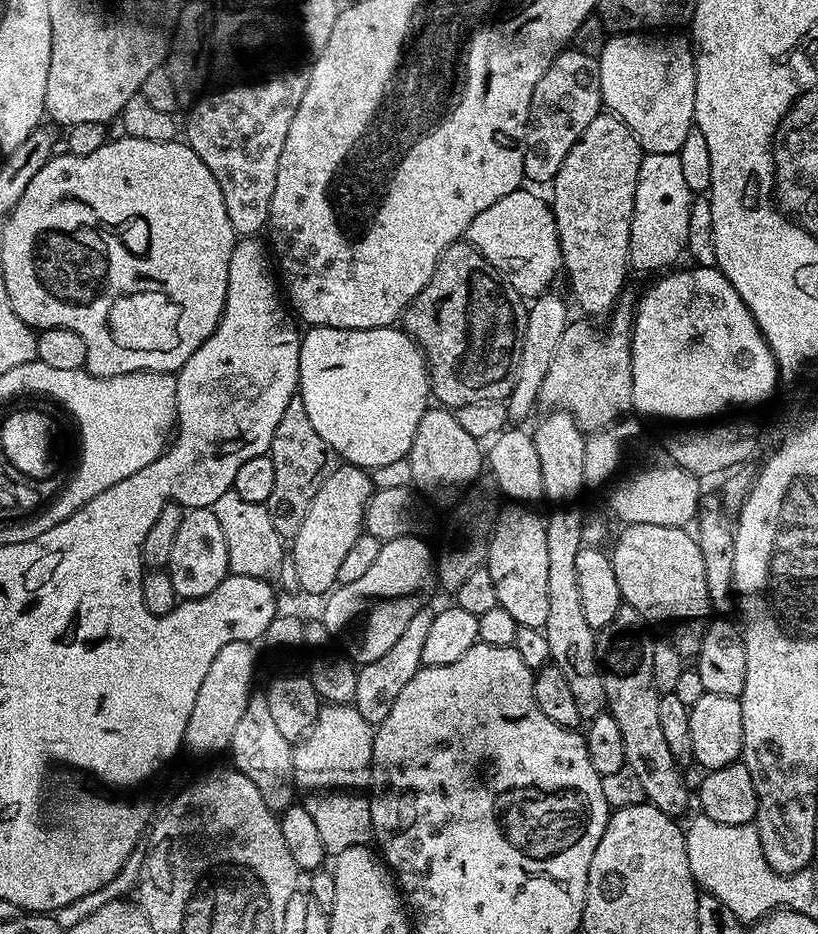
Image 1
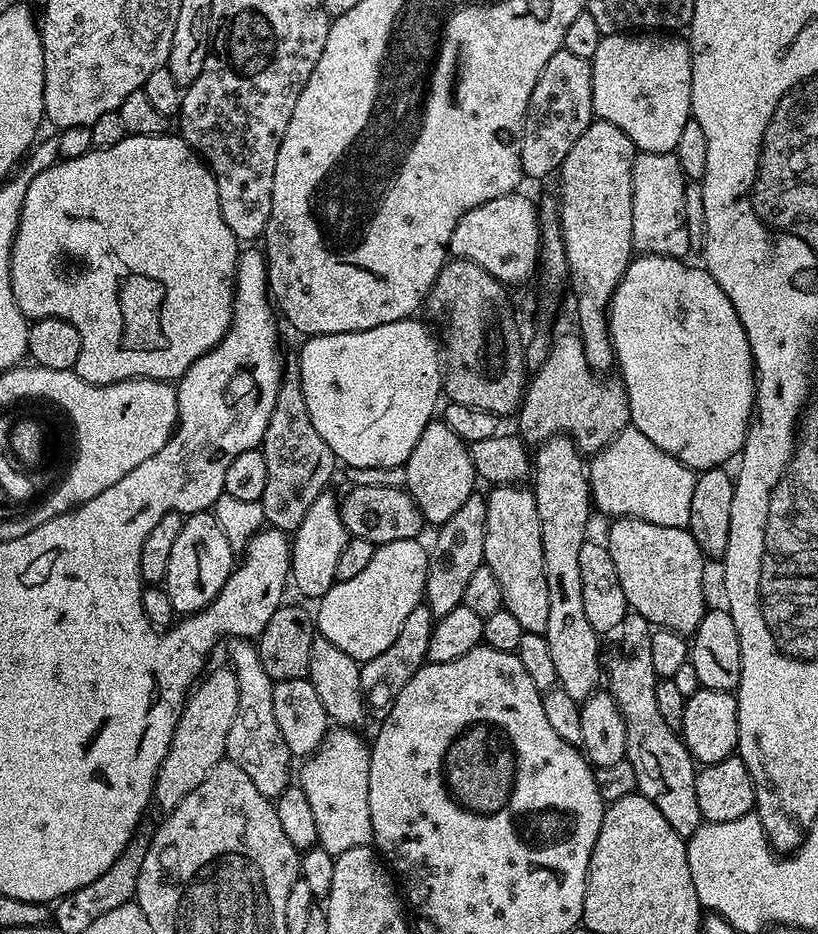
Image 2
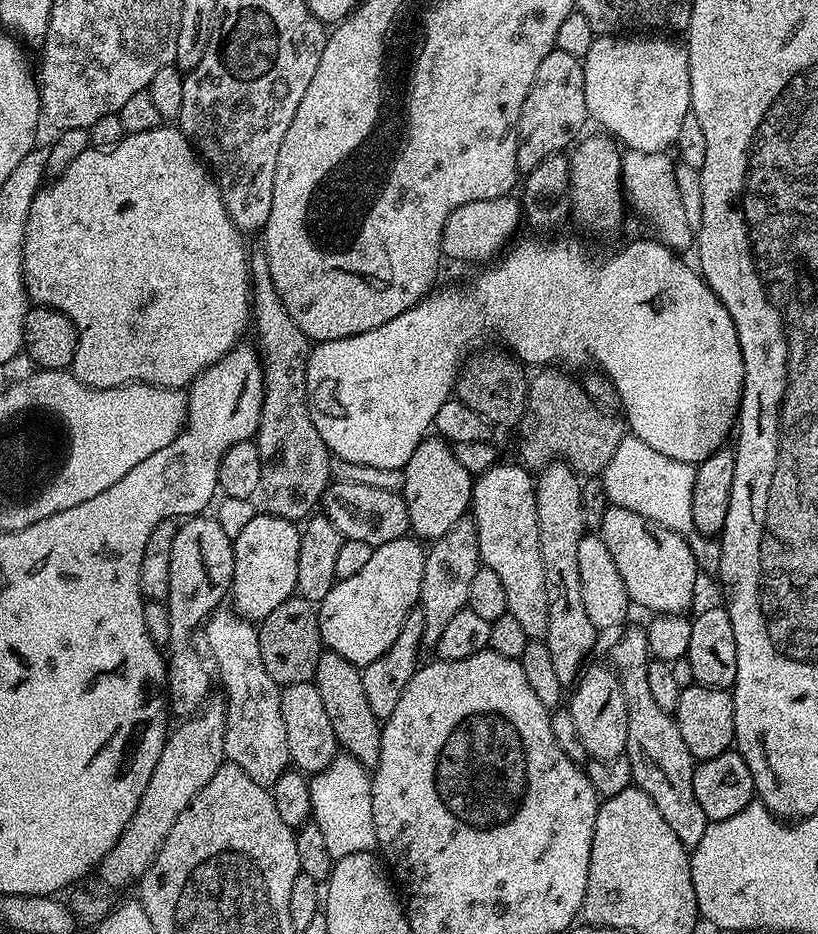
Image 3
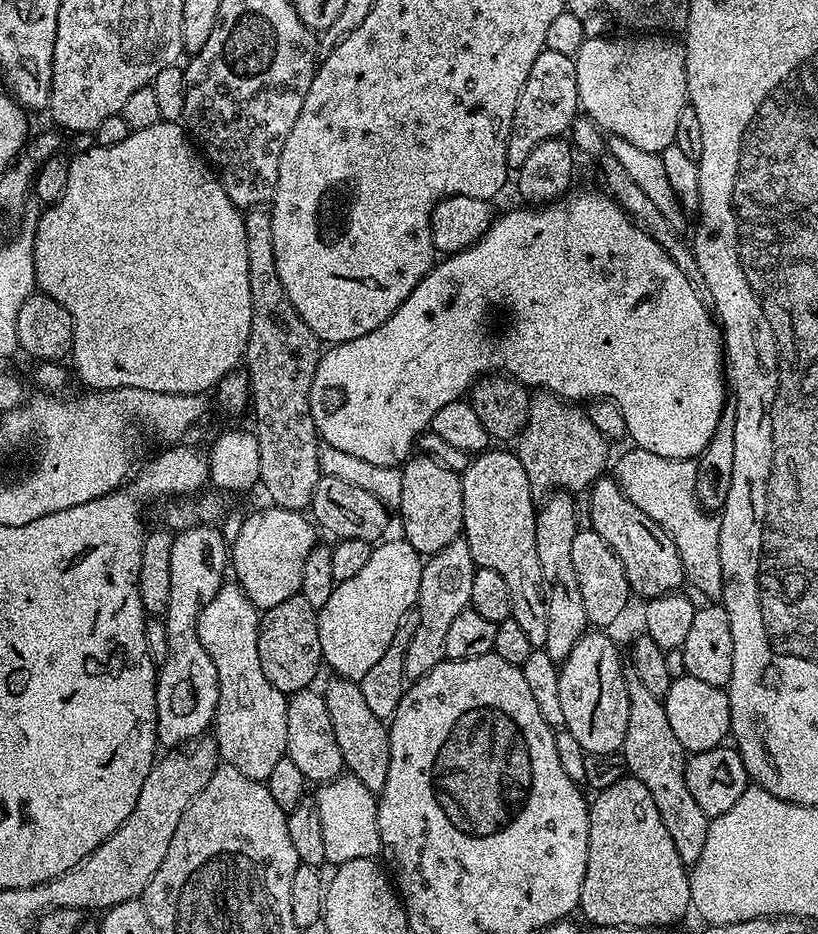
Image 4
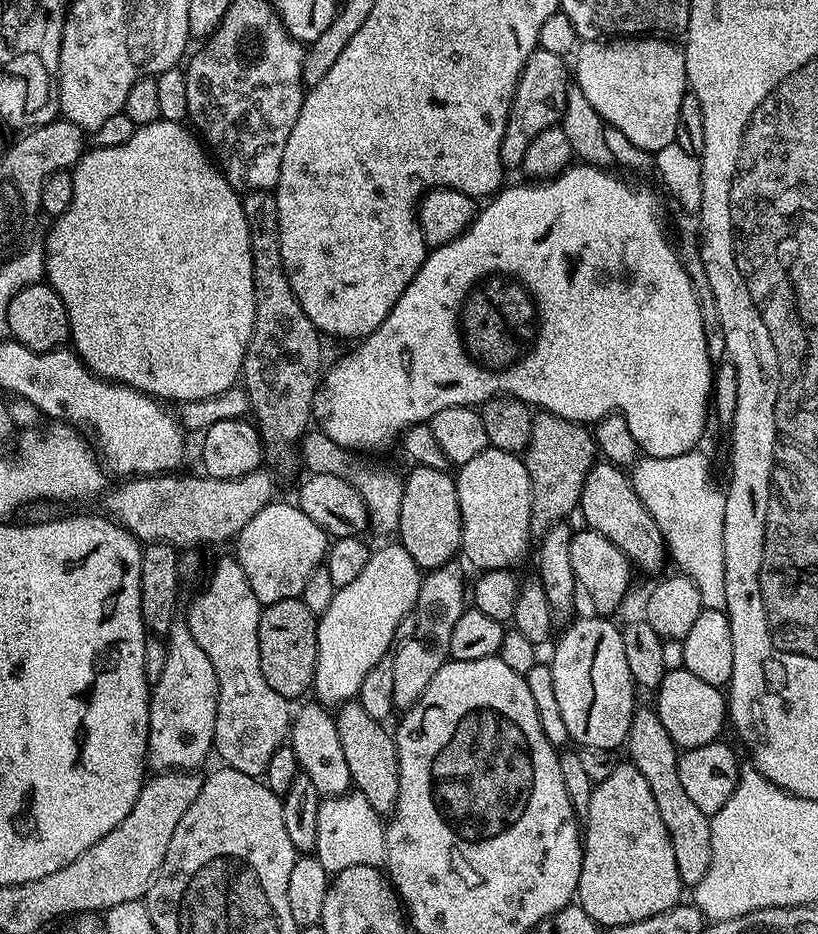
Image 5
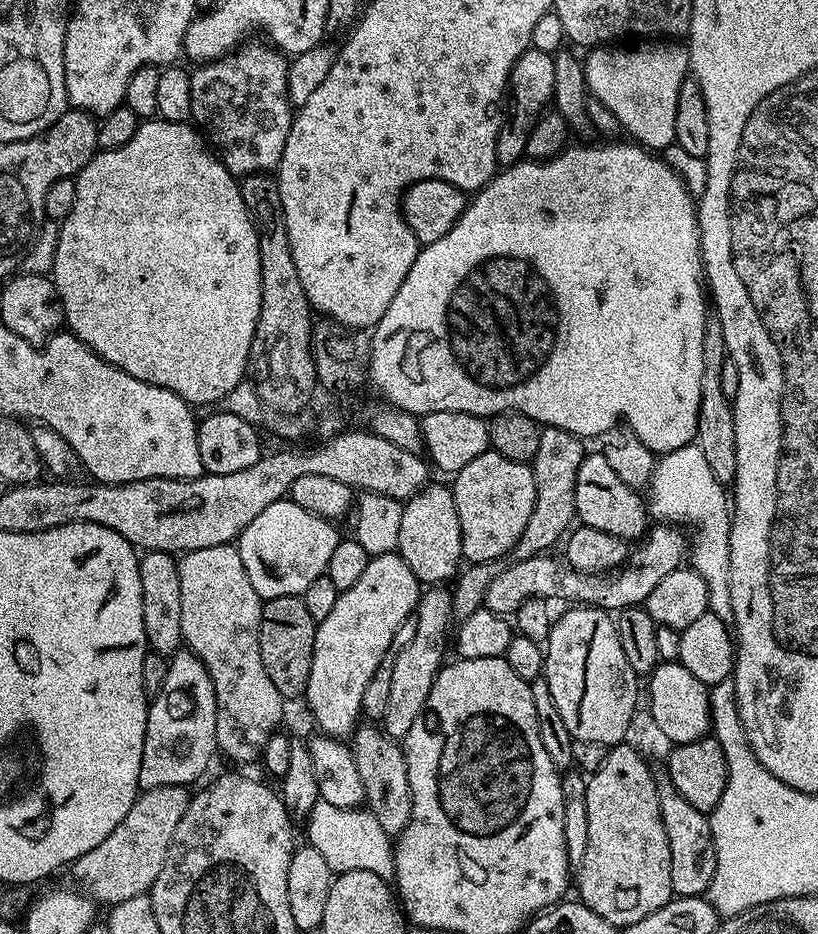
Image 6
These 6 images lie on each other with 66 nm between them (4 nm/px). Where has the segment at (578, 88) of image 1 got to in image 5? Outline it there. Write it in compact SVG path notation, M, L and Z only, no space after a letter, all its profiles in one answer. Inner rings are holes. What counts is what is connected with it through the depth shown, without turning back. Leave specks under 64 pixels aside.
M537 48L534 54L530 54L530 58L524 63L510 106L508 125L502 134L500 157L502 166L506 170L519 169L522 158L526 154L526 146L530 146L530 142L534 142L534 138L538 138L542 130L557 127L564 117L566 94L570 87L570 68L569 65L567 68L564 63L566 63L565 57L550 54L550 50L541 48Z

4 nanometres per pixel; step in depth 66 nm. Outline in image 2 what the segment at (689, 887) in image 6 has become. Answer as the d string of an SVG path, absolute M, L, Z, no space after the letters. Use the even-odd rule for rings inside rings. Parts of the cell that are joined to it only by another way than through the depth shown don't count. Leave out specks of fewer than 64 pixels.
M629 611L626 618L622 618L622 622L618 622L618 626L614 626L614 630L610 630L606 634L606 639L602 644L602 651L600 653L600 666L603 675L606 677L607 691L611 692L613 698L616 699L617 706L620 707L620 713L624 719L626 726L626 759L630 762L630 766L634 766L634 778L636 779L636 792L644 796L650 802L654 802L654 806L658 806L658 810L662 810L662 818L666 818L666 822L670 822L670 826L679 836L685 838L694 834L694 830L698 830L702 823L702 817L698 810L698 794L696 793L696 774L698 771L697 765L694 763L688 748L684 745L681 733L675 728L666 726L666 722L662 718L662 714L658 710L658 698L656 697L656 681L658 679L654 666L650 662L650 638L652 637L654 628L648 623L646 618L642 618L642 614Z

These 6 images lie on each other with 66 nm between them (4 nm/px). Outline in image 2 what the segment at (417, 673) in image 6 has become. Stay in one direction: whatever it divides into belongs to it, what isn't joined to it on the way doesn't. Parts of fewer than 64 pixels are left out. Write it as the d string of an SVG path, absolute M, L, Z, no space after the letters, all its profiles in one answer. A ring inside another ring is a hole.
M474 494L445 524L439 525L437 532L440 533L437 534L436 541L430 544L424 591L424 599L433 617L450 614L450 610L464 603L468 579L474 575L474 570L478 570L478 566L484 563L487 505L487 499L483 495Z

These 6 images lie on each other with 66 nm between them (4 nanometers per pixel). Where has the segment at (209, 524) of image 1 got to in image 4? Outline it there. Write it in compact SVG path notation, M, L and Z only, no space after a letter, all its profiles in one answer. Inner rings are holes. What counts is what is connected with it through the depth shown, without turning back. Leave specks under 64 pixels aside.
M200 524L175 533L174 550L170 550L170 606L166 606L162 617L168 653L166 662L158 666L156 673L156 739L165 749L175 750L190 740L199 740L213 727L220 683L218 670L214 670L214 662L210 662L210 654L206 654L206 646L198 642L198 614L202 614L206 602L226 583L224 571L228 572L229 568L230 544L219 527Z

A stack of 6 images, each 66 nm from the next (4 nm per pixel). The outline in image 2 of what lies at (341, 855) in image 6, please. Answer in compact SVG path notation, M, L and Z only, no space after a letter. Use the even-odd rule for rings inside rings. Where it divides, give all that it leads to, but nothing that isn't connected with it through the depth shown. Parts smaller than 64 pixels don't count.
M333 727L320 743L320 749L303 761L304 769L298 772L298 786L306 790L306 798L314 814L314 826L318 826L316 839L319 847L325 848L333 858L341 856L346 850L366 848L373 843L370 826L370 744L360 734L350 728Z

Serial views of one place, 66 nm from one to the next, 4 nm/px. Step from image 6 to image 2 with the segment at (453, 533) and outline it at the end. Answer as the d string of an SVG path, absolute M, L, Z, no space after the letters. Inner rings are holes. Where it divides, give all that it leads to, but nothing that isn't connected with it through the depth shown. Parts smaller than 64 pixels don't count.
M440 418L433 419L426 430L422 430L422 438L418 438L404 469L406 491L412 495L429 525L445 524L477 491L478 477L469 445Z

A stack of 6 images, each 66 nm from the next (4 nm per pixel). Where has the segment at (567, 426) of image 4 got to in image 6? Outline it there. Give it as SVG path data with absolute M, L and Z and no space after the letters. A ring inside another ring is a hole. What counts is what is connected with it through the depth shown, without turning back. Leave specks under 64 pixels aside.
M541 427L538 454L534 454L530 462L536 483L534 510L527 520L526 530L522 530L517 544L511 550L513 561L545 555L556 543L557 547L573 527L576 520L574 482L578 478L578 466L582 466L586 455L586 448L580 444L583 444L581 437L571 436L566 430Z

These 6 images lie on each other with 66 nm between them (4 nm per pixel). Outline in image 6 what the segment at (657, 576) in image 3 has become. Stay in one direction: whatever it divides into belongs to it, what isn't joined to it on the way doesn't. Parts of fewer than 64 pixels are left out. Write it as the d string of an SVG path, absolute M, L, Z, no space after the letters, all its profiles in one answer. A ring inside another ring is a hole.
M600 450L589 451L582 466L578 466L578 478L574 482L574 506L576 520L583 527L606 530L606 534L614 534L629 542L639 541L650 528L650 509L645 497L618 478Z

